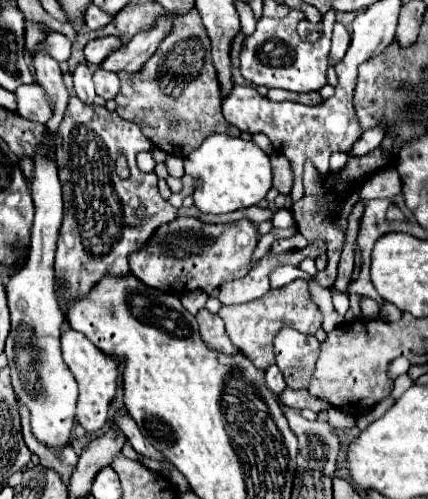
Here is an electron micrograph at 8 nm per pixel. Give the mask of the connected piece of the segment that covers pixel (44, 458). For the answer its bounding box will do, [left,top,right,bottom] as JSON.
[20,407,78,483]

